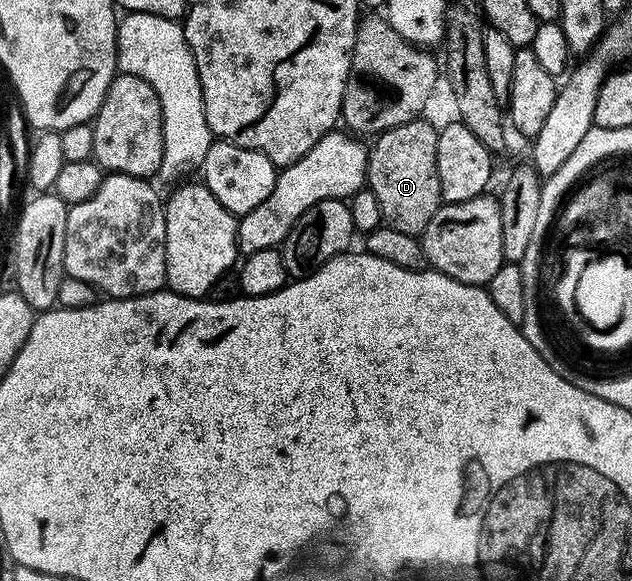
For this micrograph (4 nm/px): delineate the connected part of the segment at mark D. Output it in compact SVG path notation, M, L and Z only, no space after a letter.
M423 117L411 119L388 131L381 131L375 136L376 144L371 144L368 152L368 173L366 187L378 197L378 209L382 209L382 220L387 226L398 229L398 233L410 233L423 236L430 217L438 213L442 206L440 182L438 181L438 131Z

